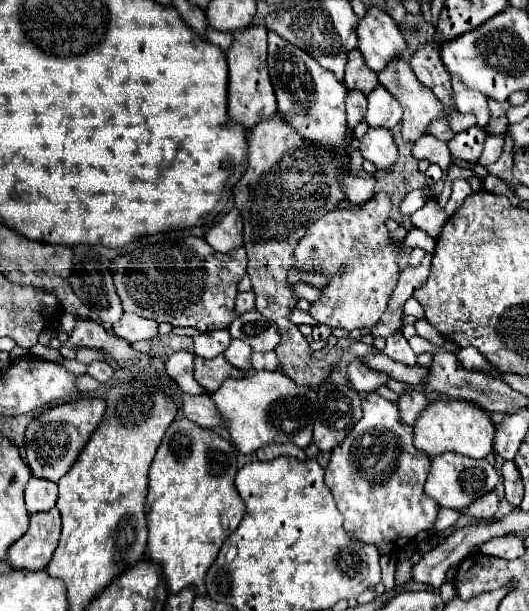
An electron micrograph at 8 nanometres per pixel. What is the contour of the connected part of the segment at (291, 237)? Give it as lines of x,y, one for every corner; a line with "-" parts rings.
279,114
259,122
247,134
247,142
247,170
235,184
233,196
245,226
245,250
249,256
247,274
251,276
257,296
255,310
277,322
281,330
281,342
275,348
281,370
301,386
317,386
329,376
331,364
339,362
343,350
335,346
325,360
313,360
309,342
299,328
287,320
287,314
297,302
291,294
287,272
295,270
293,250
305,236
305,230
345,198
345,192
337,184
337,162
331,160
329,152
317,146
313,148
311,142
299,138

